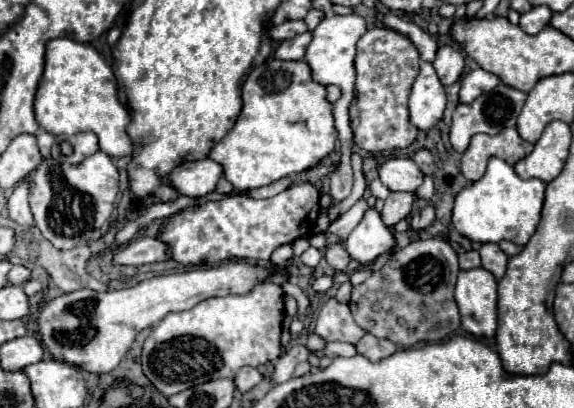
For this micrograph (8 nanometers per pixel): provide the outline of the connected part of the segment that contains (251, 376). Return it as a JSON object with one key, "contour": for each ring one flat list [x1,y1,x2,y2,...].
{"contour":[[246,366,246,368,242,368,242,370,238,372,238,376,234,378,234,384,236,384,236,388,238,388,240,392,248,392,248,390,254,388,260,380,262,380,262,374,260,374,256,368]]}

